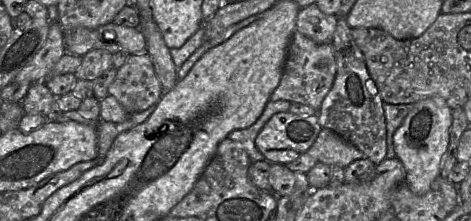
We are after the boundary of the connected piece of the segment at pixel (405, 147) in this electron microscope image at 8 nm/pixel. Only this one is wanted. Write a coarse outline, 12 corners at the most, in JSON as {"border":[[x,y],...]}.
{"border":[[441,98],[413,104],[393,135],[405,183],[427,193],[452,125]]}

